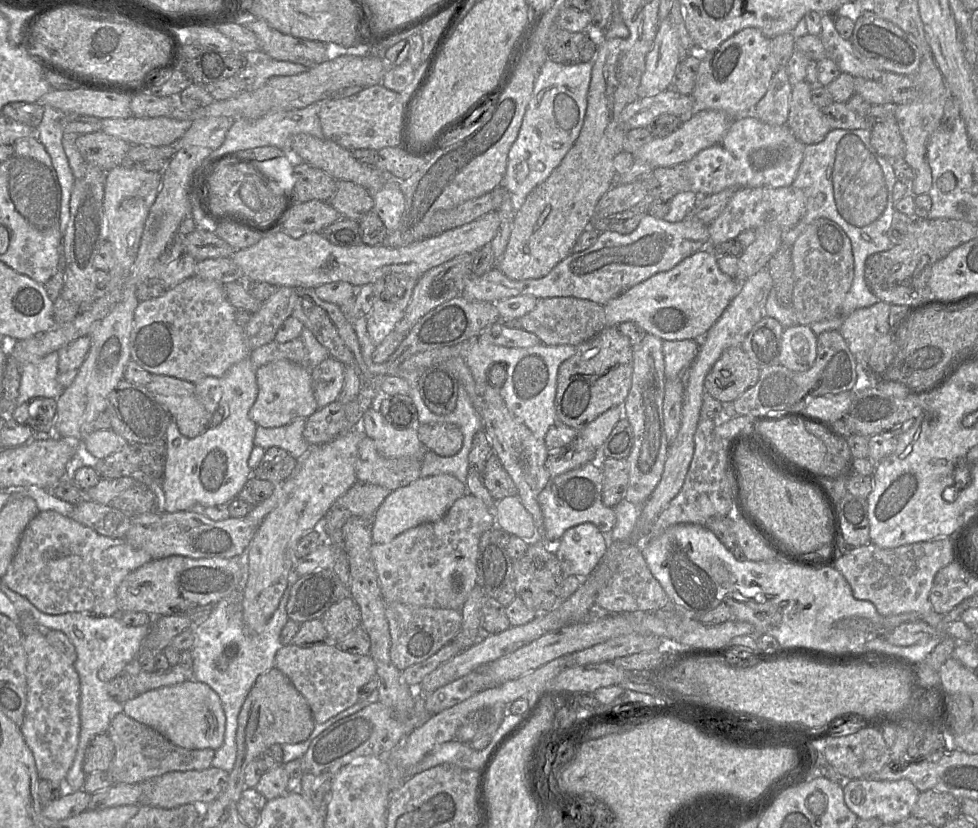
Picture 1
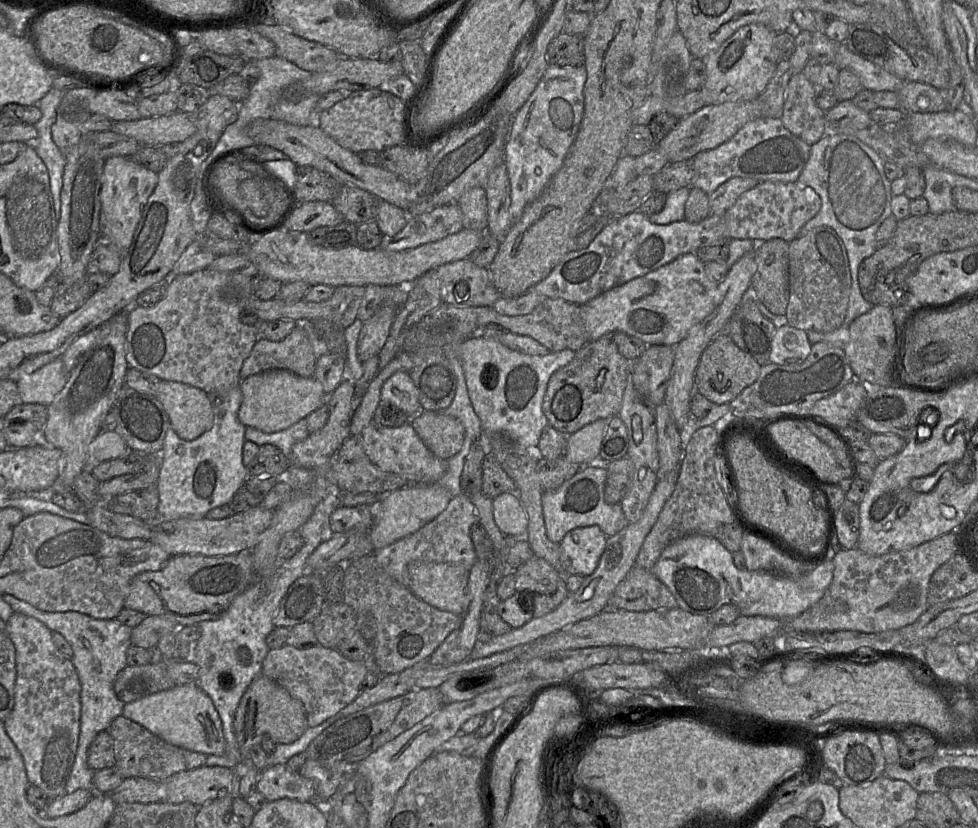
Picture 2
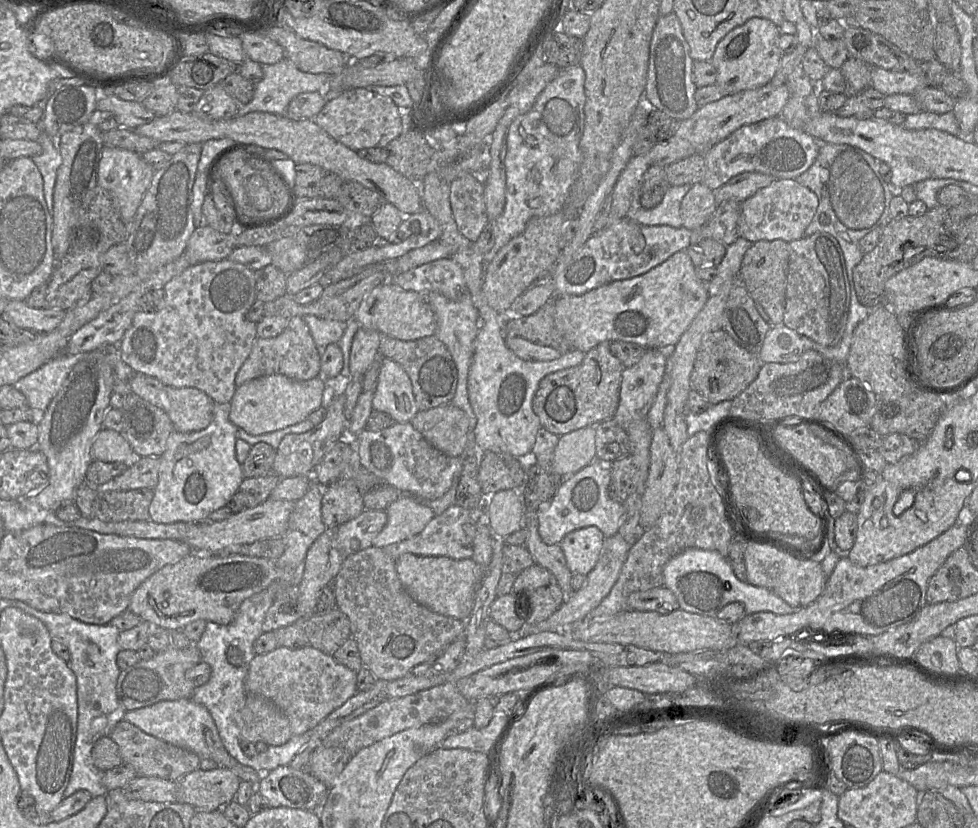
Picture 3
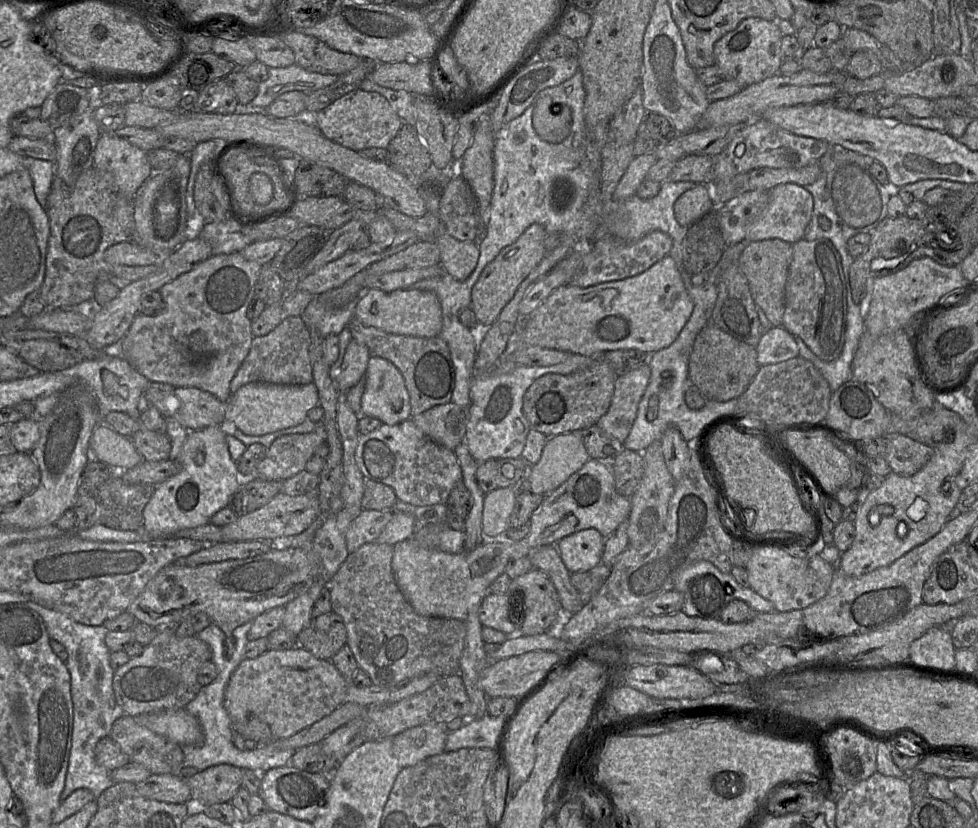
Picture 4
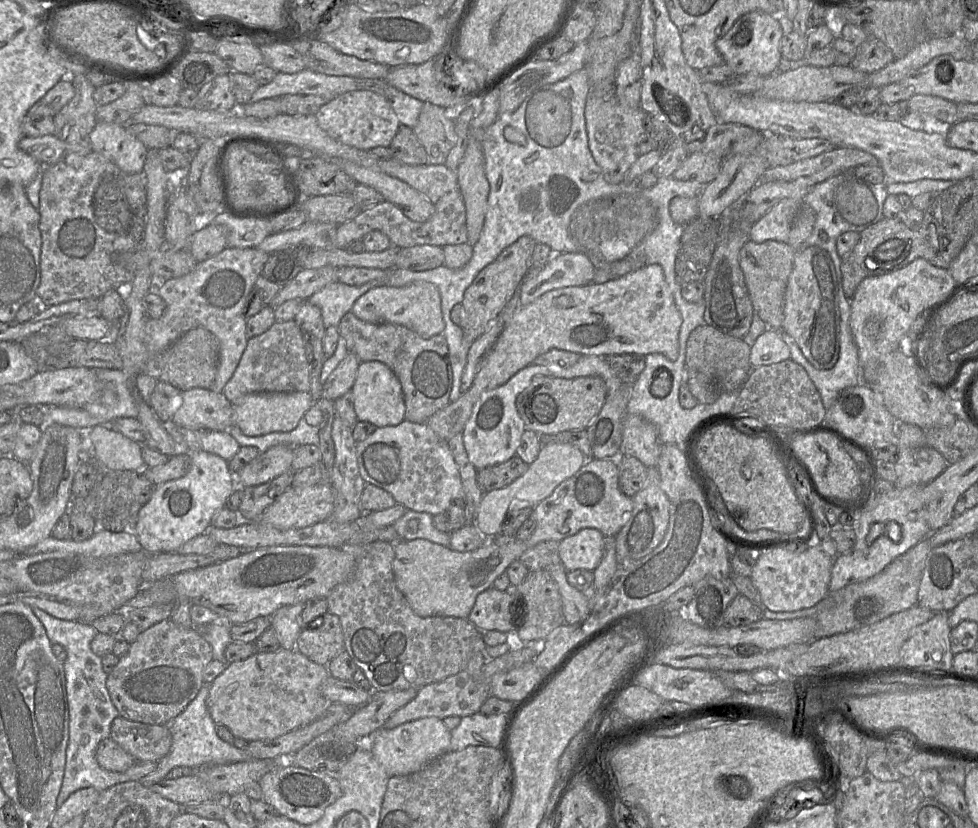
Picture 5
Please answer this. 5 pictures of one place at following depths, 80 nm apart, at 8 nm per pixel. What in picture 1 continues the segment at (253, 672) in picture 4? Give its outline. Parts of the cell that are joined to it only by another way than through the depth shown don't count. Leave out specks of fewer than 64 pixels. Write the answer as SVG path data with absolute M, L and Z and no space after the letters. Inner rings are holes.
M331 642L312 647L284 645L276 653L274 667L282 671L306 699L315 724L324 723L354 705L359 700L360 688L376 674L370 655L350 654Z

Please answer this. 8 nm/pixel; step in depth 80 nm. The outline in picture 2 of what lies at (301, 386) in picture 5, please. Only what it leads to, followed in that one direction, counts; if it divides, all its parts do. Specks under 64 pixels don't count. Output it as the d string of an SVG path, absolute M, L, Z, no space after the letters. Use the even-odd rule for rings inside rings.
M301 324L281 341L259 338L240 370L240 379L273 369L287 370L301 377L313 377L317 362Z

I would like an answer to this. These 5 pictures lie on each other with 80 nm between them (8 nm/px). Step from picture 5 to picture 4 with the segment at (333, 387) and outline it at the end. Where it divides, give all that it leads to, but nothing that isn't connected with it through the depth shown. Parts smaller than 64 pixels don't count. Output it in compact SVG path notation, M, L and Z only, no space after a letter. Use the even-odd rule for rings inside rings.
M351 340L342 365L334 377L335 387L341 392L347 392L360 380L363 380L371 358L367 346Z

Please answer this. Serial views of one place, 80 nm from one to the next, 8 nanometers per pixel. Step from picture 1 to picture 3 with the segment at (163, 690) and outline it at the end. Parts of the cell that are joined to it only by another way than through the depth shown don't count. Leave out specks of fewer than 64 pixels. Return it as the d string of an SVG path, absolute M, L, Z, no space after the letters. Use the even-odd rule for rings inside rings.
M184 698L179 700L160 701L143 708L128 710L124 719L134 724L142 731L159 738L169 744L187 749L198 754L202 759L209 759L219 767L225 767L234 772L241 780L257 785L262 774L250 766L245 766L233 758L224 747L217 727L209 711L201 704Z

